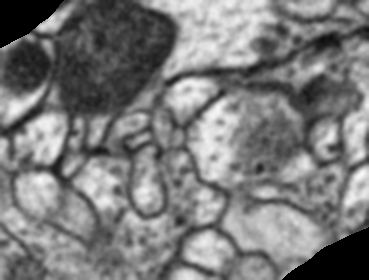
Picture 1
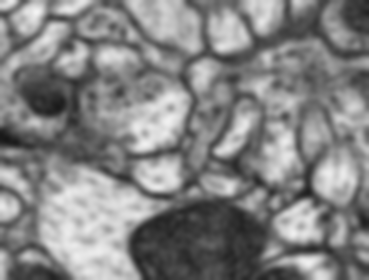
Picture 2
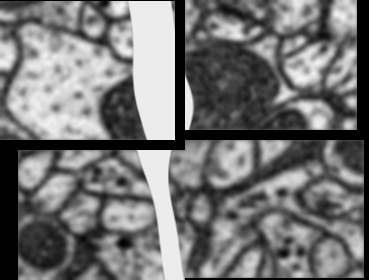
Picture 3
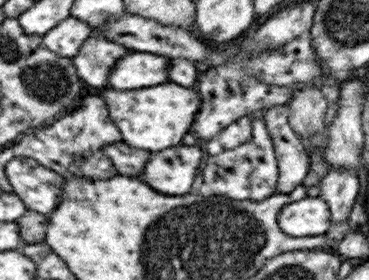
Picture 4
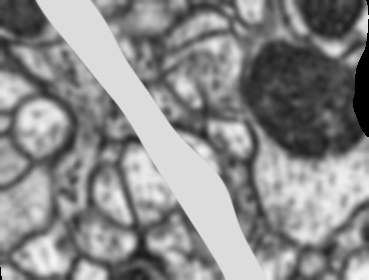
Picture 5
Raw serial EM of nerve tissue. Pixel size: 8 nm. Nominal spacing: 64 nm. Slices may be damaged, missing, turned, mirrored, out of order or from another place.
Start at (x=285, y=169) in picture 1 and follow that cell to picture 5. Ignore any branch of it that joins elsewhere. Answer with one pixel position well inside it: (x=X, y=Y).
(x=109, y=193)

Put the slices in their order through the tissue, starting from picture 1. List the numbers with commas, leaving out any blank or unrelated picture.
1, 2, 3, 4, 5

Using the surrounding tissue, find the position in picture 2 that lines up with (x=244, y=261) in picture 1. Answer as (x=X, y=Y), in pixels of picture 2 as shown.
(x=206, y=7)

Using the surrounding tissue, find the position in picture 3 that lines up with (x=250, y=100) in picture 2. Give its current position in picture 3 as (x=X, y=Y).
(x=259, y=235)

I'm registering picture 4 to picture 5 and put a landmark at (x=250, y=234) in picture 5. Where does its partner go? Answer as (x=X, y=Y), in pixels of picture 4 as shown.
(x=75, y=170)

